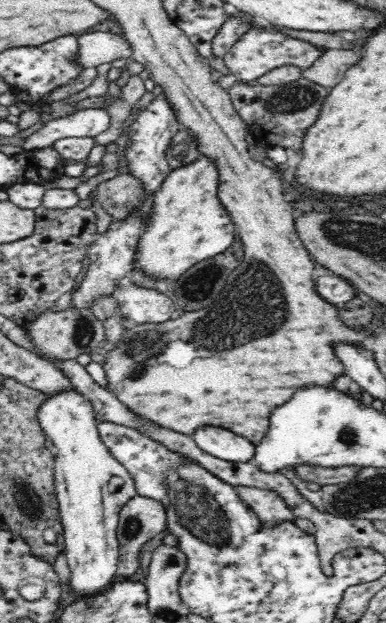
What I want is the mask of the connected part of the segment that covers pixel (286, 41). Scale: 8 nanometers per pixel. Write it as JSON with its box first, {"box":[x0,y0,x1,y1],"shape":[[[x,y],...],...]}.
{"box":[223,30,322,82],"shape":[[[249,30],[225,54],[223,61],[238,82],[249,82],[279,66],[292,65],[301,70],[310,68],[322,54],[319,47],[315,47],[309,42],[303,42],[303,40],[297,40],[297,38],[291,38],[291,36],[283,36],[274,30]]]}

